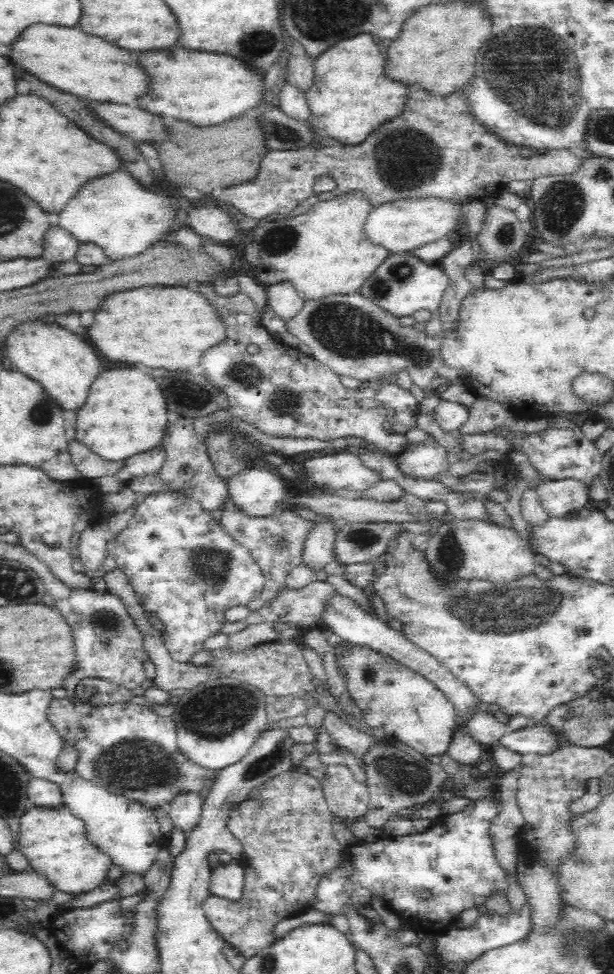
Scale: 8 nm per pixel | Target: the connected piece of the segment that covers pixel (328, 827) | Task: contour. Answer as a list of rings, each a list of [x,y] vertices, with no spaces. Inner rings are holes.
[[[297,768],[276,774],[250,790],[246,799],[234,802],[226,828],[244,846],[241,857],[245,869],[244,893],[237,902],[211,894],[206,898],[204,907],[212,927],[244,957],[250,958],[274,942],[273,928],[278,922],[310,909],[317,885],[323,881],[325,873],[340,865],[344,850],[333,835],[332,820],[321,781],[309,773],[298,772]]]

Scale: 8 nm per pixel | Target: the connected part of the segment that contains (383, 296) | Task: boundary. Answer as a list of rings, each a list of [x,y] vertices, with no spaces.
[[[411,251],[386,256],[372,276],[364,281],[359,292],[394,316],[401,317],[422,309],[436,312],[447,284],[448,279],[437,263],[424,262]]]

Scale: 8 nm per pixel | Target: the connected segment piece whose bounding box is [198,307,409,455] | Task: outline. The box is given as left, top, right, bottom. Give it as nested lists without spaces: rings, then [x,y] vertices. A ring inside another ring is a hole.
[[[228,307],[216,309],[215,313],[217,319],[221,322],[221,326],[223,326],[225,330],[224,340],[221,340],[218,344],[212,345],[202,353],[198,371],[202,372],[209,384],[216,387],[220,393],[224,393],[226,399],[228,399],[228,408],[235,416],[242,418],[242,420],[252,424],[255,428],[258,428],[258,430],[269,436],[278,436],[280,438],[318,438],[318,440],[335,440],[346,436],[356,436],[360,439],[362,438],[362,440],[367,440],[374,448],[392,455],[396,455],[406,448],[409,443],[409,435],[396,433],[388,434],[384,430],[382,425],[384,424],[386,411],[381,406],[370,403],[371,397],[368,395],[370,392],[369,390],[363,390],[363,387],[358,390],[344,388],[342,383],[340,383],[339,376],[333,371],[330,371],[327,366],[320,364],[320,362],[310,357],[310,355],[302,353],[299,351],[298,347],[293,348],[292,346],[285,344],[283,340],[280,341],[280,339],[276,339],[264,325],[256,324],[255,320],[249,314],[235,311]]]

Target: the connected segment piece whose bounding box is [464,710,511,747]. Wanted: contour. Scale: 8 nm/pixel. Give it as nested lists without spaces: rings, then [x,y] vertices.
[[[476,710],[468,717],[469,720],[464,728],[465,733],[487,747],[493,747],[497,740],[511,729],[506,724],[499,722],[492,713]]]

